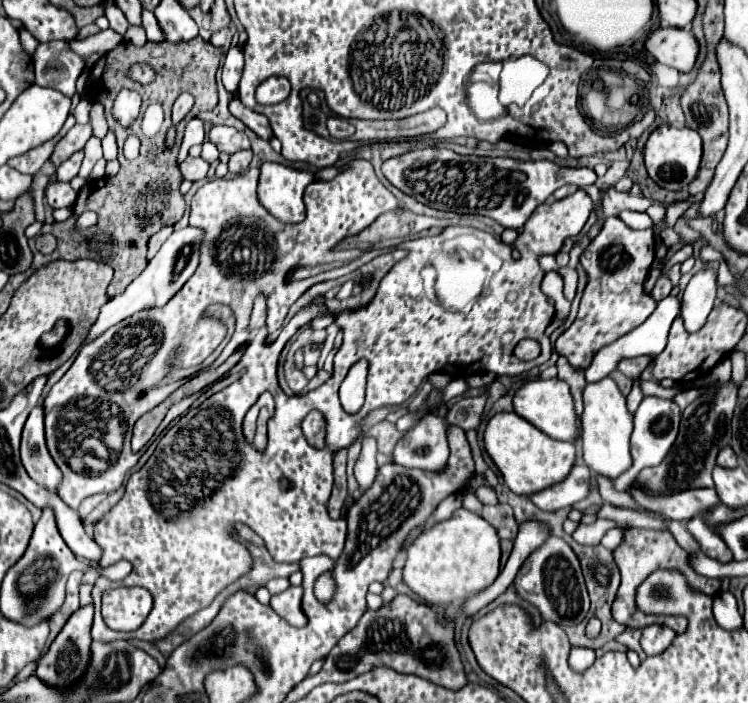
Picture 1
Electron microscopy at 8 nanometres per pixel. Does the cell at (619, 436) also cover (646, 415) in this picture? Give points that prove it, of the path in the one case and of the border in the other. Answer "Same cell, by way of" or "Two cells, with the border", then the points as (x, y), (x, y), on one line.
Two cells, with the border (613, 481), (619, 476), (621, 476), (623, 472), (629, 470), (629, 468), (631, 468), (632, 466), (630, 437), (634, 428), (634, 413)

